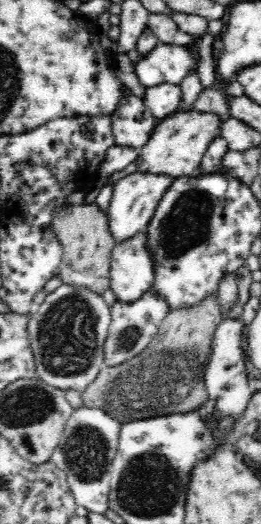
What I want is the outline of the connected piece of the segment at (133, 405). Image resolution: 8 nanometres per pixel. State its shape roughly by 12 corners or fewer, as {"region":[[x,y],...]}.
{"region":[[217,294],[80,393],[124,425],[202,406]]}

